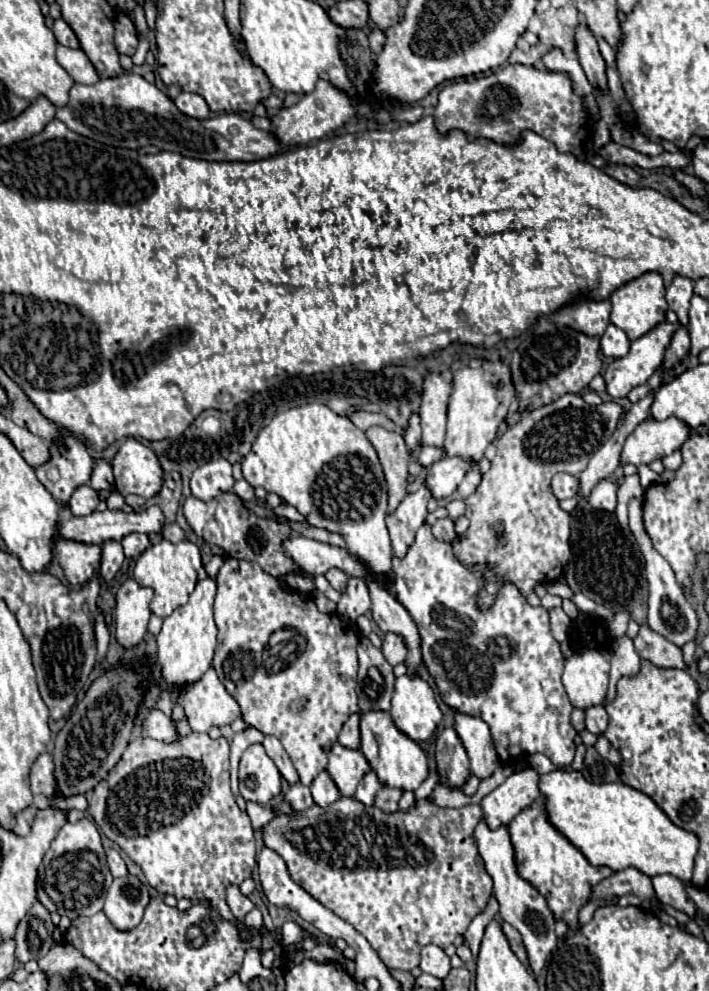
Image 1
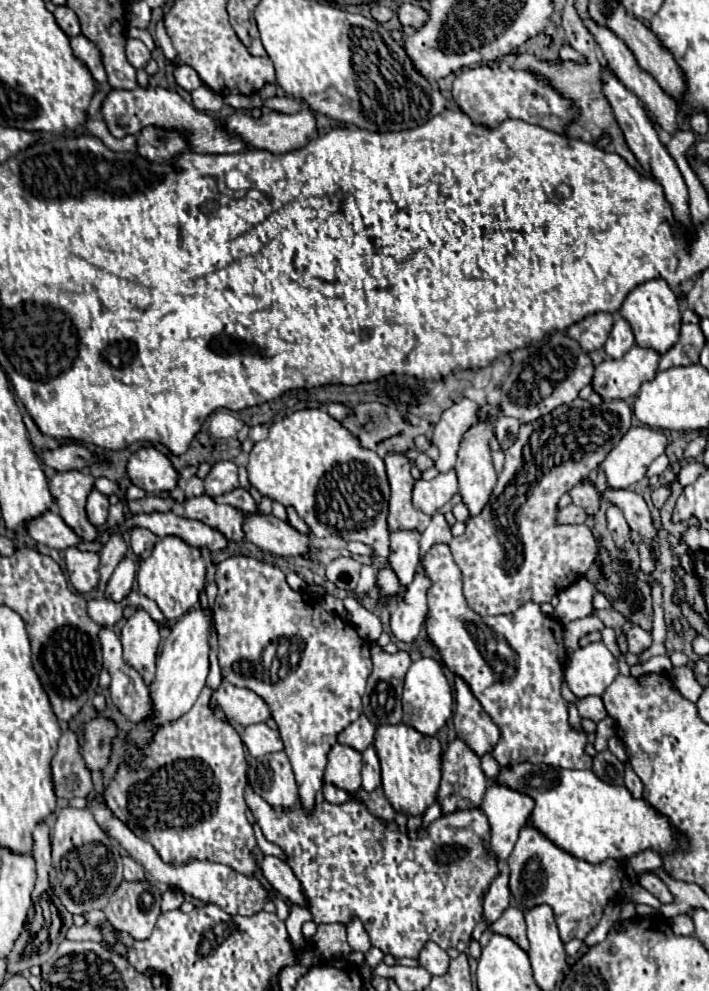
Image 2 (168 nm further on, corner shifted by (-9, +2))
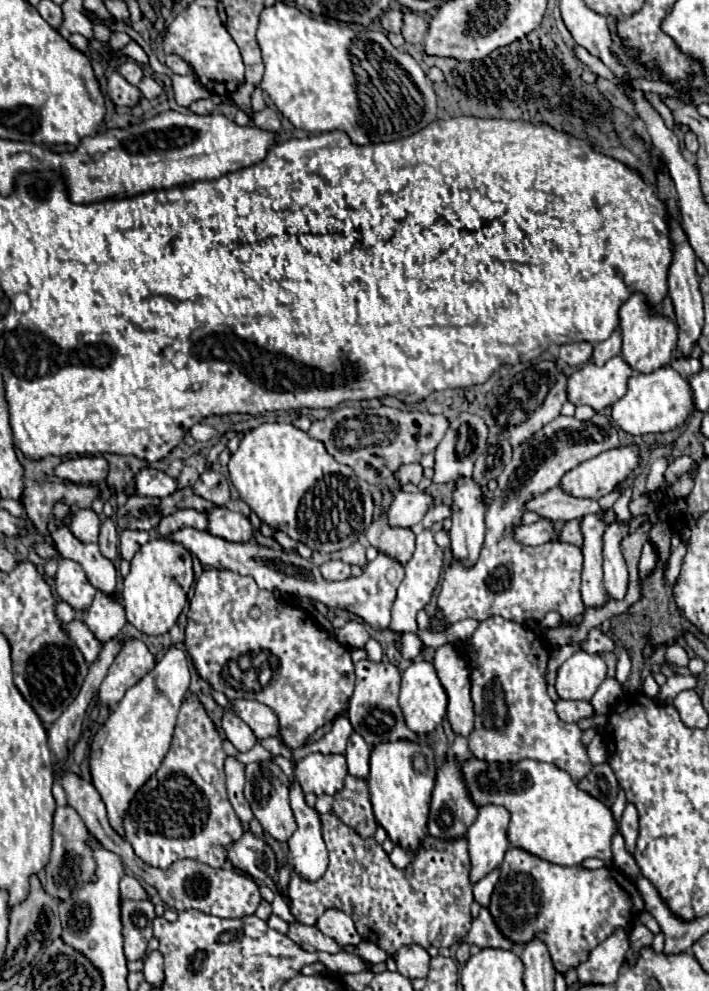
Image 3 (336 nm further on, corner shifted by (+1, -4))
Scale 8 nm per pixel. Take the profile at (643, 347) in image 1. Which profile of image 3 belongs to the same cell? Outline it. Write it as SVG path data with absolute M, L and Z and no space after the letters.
M621 356L611 358L603 366L587 362L569 376L567 400L575 406L587 404L595 412L601 412L605 406L611 406L625 396L631 374L631 366Z

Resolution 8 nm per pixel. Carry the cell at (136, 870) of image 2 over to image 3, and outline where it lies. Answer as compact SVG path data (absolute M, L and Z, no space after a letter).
M131 874L123 876L121 880L121 896L127 900L147 900L147 892L143 890L143 886L139 884L139 880Z

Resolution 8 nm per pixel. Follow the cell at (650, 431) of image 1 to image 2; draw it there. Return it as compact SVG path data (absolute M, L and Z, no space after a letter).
M633 426L607 454L599 470L605 472L611 488L627 488L639 482L649 464L665 454L667 436L649 426Z

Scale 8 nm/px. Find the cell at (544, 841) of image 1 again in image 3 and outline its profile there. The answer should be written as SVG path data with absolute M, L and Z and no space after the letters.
M509 848L501 864L501 878L493 890L489 912L499 932L525 946L531 938L539 938L549 948L555 970L567 974L585 962L595 946L599 946L617 928L633 930L639 916L631 916L639 902L637 888L617 868L587 870L581 866L559 866L541 860L521 848Z

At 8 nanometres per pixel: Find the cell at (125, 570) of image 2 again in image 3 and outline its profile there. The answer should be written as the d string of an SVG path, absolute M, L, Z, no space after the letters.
M97 592L89 612L85 614L85 624L93 632L93 636L97 636L101 644L105 644L107 640L119 634L125 622L127 620L125 620L125 610L123 610L121 600L115 596L105 596Z

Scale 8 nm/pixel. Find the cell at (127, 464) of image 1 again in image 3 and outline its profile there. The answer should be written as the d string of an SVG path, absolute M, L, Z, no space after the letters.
M145 468L137 474L135 478L137 484L137 494L139 496L169 496L177 490L177 480L167 476L165 472L153 470L153 468Z

